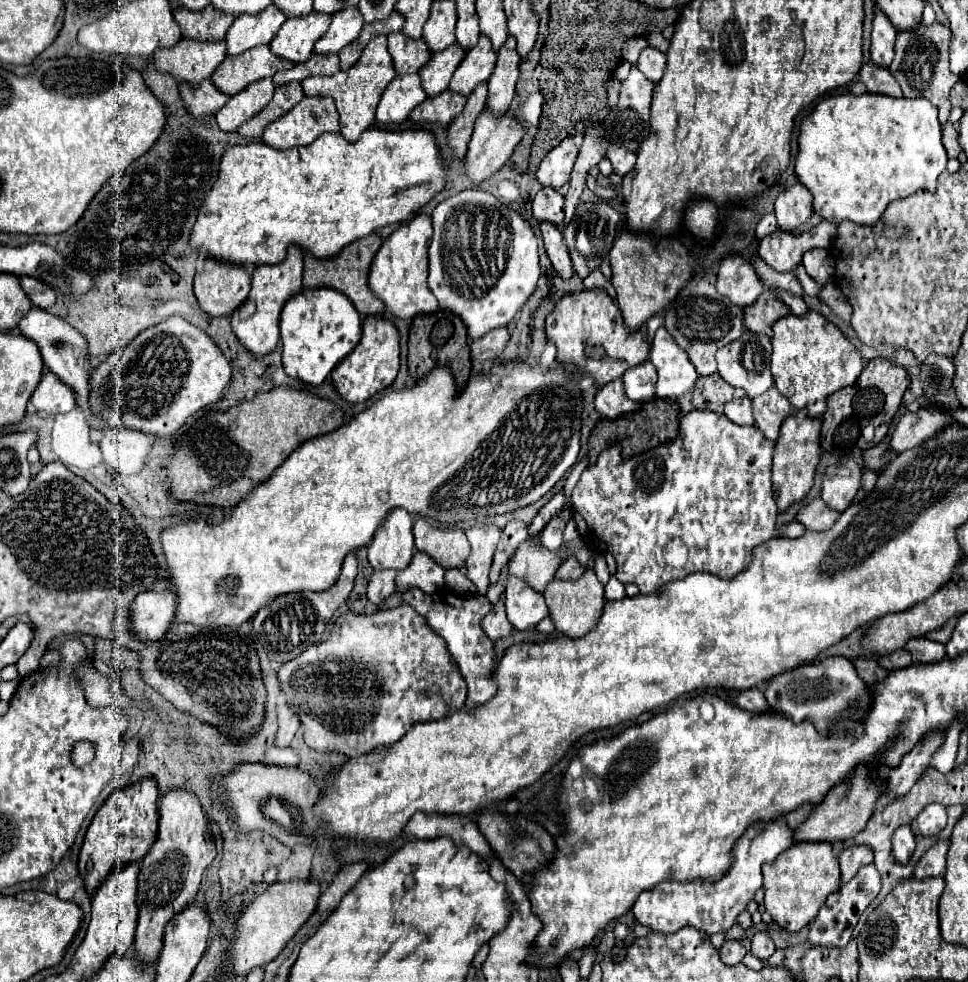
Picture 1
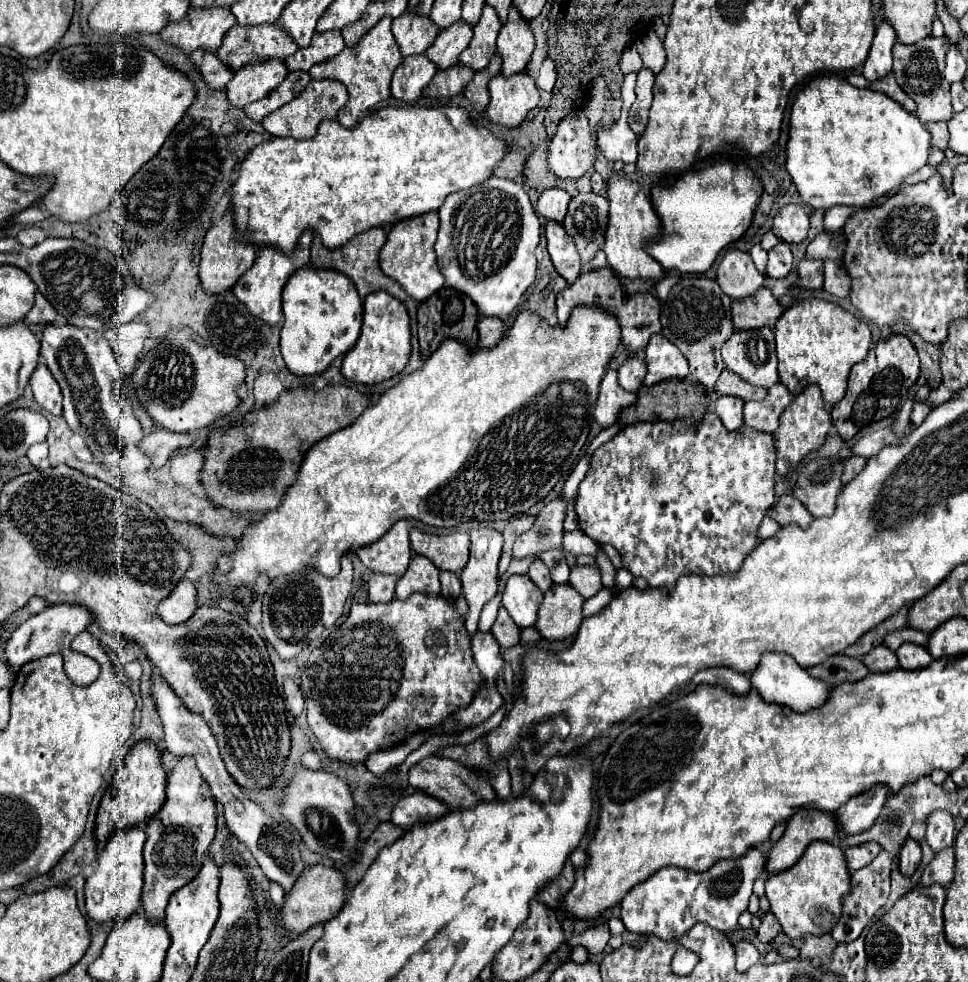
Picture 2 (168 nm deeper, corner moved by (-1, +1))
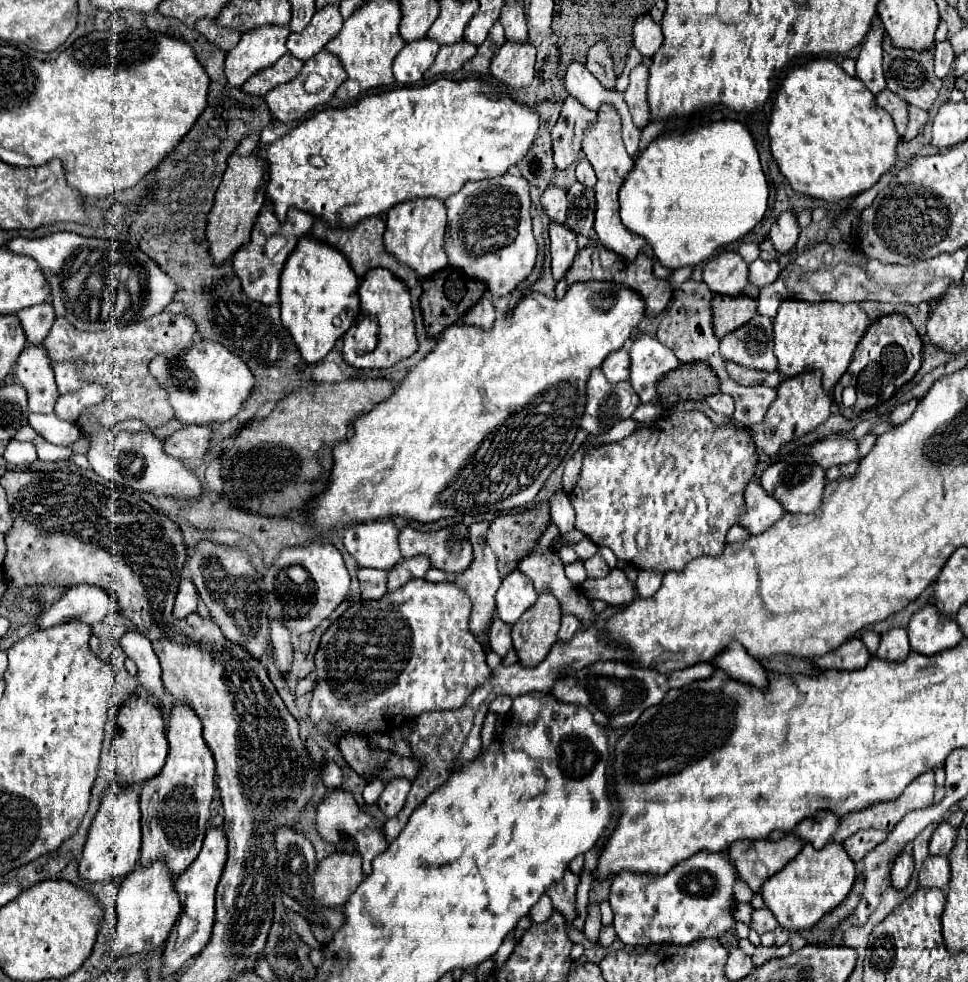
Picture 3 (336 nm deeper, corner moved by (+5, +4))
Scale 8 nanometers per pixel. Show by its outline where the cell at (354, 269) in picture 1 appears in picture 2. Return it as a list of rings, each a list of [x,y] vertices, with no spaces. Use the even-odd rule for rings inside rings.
[[[369,229],[365,233],[359,233],[359,237],[353,237],[351,241],[347,241],[347,245],[341,245],[339,249],[327,249],[321,241],[319,235],[313,237],[313,245],[311,245],[311,267],[319,267],[319,269],[335,269],[345,273],[347,277],[353,279],[359,295],[365,299],[369,293],[385,289],[387,293],[391,293],[393,297],[407,301],[407,293],[403,293],[403,289],[399,289],[399,285],[395,285],[395,281],[391,281],[391,277],[387,277],[381,269],[379,269],[379,251],[385,245],[387,233],[383,229]]]

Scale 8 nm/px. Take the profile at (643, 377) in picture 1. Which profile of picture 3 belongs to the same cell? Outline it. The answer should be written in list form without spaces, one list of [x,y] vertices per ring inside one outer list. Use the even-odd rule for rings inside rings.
[[[625,348],[609,354],[601,366],[603,374],[609,378],[609,382],[621,382],[629,378],[629,368],[631,368],[631,358]]]

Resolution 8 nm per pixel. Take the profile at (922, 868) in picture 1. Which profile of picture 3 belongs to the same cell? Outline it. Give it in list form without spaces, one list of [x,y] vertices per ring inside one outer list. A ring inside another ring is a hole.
[[[929,856],[919,870],[919,884],[923,888],[941,888],[947,890],[951,878],[949,860],[945,856]]]

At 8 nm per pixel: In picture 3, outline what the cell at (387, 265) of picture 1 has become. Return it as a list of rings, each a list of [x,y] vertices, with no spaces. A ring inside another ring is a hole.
[[[417,198],[417,202],[403,202],[401,206],[393,206],[387,214],[387,230],[383,236],[385,250],[395,256],[401,264],[409,266],[421,280],[441,272],[447,266],[447,254],[443,250],[443,234],[445,234],[445,204],[435,198]]]

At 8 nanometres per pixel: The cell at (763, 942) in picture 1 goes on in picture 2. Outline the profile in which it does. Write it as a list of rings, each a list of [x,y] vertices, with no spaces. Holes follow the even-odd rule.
[[[767,911],[767,913],[761,917],[761,927],[759,927],[759,931],[757,931],[759,941],[761,941],[761,943],[771,943],[771,941],[777,937],[779,931],[781,931],[779,921],[775,919],[775,915],[773,915],[771,911]]]

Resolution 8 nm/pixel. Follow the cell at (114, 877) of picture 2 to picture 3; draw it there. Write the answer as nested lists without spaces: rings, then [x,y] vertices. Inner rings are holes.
[[[117,782],[105,790],[103,802],[99,806],[99,812],[93,818],[93,824],[89,828],[89,838],[85,842],[83,858],[79,862],[79,878],[85,882],[107,882],[107,880],[123,880],[127,874],[131,874],[139,860],[141,850],[141,828],[139,828],[139,788],[123,788]]]

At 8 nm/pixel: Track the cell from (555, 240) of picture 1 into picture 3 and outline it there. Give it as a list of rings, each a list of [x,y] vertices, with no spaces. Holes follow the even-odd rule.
[[[551,222],[549,224],[549,240],[551,240],[551,270],[553,278],[561,280],[567,270],[573,264],[573,258],[577,254],[577,238],[573,230],[569,230],[565,224]]]

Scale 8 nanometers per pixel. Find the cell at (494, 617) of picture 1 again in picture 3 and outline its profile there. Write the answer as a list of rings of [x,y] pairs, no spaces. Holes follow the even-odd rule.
[[[499,618],[493,620],[491,624],[491,632],[489,632],[489,642],[491,642],[491,650],[499,656],[507,654],[509,648],[513,646],[513,640],[511,640],[511,626],[501,622]]]

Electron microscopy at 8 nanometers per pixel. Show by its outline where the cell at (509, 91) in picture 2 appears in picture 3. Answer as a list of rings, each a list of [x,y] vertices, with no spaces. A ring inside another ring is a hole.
[[[505,42],[491,60],[491,74],[513,90],[521,90],[533,82],[535,48],[531,44]]]

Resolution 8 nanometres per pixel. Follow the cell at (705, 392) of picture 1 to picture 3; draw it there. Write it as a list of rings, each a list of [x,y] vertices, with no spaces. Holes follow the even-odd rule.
[[[727,362],[727,372],[729,372],[729,378],[733,382],[737,382],[739,386],[769,386],[769,388],[777,388],[781,376],[779,372],[759,372],[759,370],[751,370],[751,368],[745,368],[745,366],[739,366],[735,362]]]

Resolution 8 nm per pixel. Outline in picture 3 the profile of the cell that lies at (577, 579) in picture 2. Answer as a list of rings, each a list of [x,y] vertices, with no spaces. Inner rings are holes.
[[[601,556],[587,558],[583,562],[583,566],[585,566],[585,572],[587,572],[587,578],[603,578],[609,572],[609,566],[605,564],[605,560]]]

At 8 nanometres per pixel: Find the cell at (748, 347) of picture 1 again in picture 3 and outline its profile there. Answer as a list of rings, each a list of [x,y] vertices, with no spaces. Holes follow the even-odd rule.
[[[757,314],[745,326],[729,332],[721,340],[719,352],[725,360],[737,362],[753,370],[761,370],[761,372],[777,370],[777,358],[773,354],[771,320]]]

